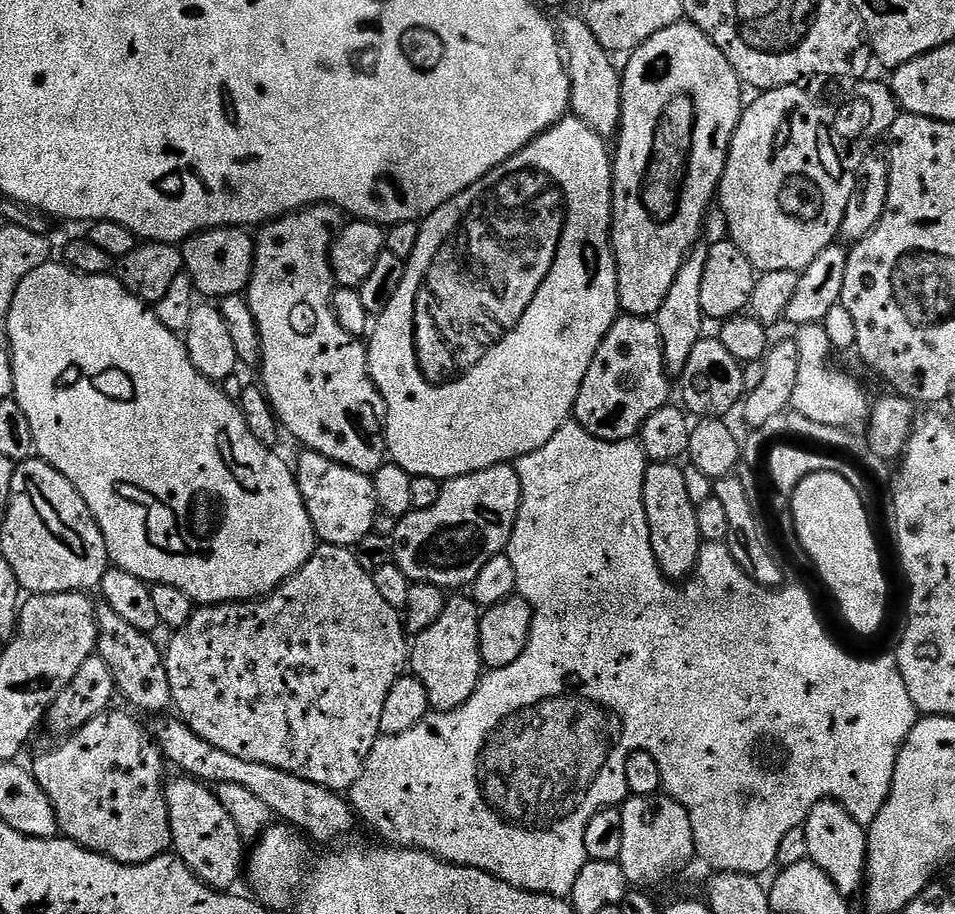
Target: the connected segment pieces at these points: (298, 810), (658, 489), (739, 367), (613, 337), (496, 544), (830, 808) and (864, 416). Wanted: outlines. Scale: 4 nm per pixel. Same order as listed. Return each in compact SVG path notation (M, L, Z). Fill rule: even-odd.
M156 714L151 717L150 735L160 745L164 759L183 775L202 784L237 784L250 790L260 801L266 802L269 813L283 823L299 830L309 841L332 844L340 840L355 824L358 817L349 801L341 793L332 792L326 786L306 782L298 774L286 774L286 770L274 770L274 766L262 766L262 762L245 762L235 754L226 754L218 746L210 746L206 738L198 738L194 730L176 714Z
M649 463L644 475L644 505L650 526L650 546L660 571L673 582L689 579L696 569L702 541L698 534L697 504L690 502L684 468L679 463Z
M719 338L700 339L686 362L686 370L678 378L678 384L683 407L696 418L727 417L727 412L737 411L746 396L744 365L738 358L734 358L734 354L730 354L730 350L726 350L726 346L722 346Z
M621 315L610 326L586 378L578 390L574 409L575 423L599 440L631 440L641 426L662 405L669 403L670 377L664 369L664 343L655 319Z
M508 462L495 464L486 470L471 472L453 480L445 480L440 485L438 502L434 502L434 506L426 506L426 510L413 508L397 519L396 529L390 538L393 561L413 584L433 584L445 590L467 589L474 582L474 578L478 578L482 566L486 566L490 558L501 555L507 549L521 502L522 482L515 467Z
M819 800L804 819L808 859L815 862L838 886L843 896L855 897L864 887L864 871L868 868L868 834L865 825L851 816L836 800Z
M801 324L795 329L798 346L798 379L796 379L791 411L814 423L841 429L863 425L870 415L870 400L859 382L832 365L834 349L823 324Z

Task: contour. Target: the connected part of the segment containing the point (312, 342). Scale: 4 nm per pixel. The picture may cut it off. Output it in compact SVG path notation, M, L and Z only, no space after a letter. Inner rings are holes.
M314 204L278 220L269 220L254 236L256 257L246 295L258 322L262 346L259 383L276 411L283 431L304 444L300 446L307 451L317 452L350 470L371 476L386 463L388 456L386 428L381 416L384 399L368 369L367 347L342 330L332 309L332 294L338 287L332 273L332 241L341 227L342 213L330 204Z

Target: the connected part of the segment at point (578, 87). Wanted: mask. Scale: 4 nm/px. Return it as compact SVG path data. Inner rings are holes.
M583 15L564 16L558 20L558 35L568 77L572 83L571 115L586 122L598 135L605 138L615 137L620 130L621 69L612 65L613 57L603 48L601 42L598 42L598 38L594 36L594 31L590 30Z

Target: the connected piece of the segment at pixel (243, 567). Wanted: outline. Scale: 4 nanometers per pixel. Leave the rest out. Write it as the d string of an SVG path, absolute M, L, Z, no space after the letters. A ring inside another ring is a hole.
M49 262L49 263L47 263L47 264L43 264L43 265L42 265L42 266L38 266L38 270L34 270L34 274L29 274L29 275L28 275L28 276L27 276L27 277L26 277L26 279L25 279L25 280L23 280L23 282L22 282L22 286L18 286L18 294L14 294L14 306L10 306L10 310L9 310L9 311L8 311L8 314L7 314L7 317L6 317L6 323L8 323L8 325L6 325L6 331L7 331L7 334L8 334L8 345L10 345L10 346L11 346L11 347L12 347L12 387L13 387L13 389L14 389L14 399L15 399L15 400L16 400L16 401L17 401L17 402L18 402L18 406L22 406L22 414L26 414L26 418L27 418L27 420L29 420L29 421L30 421L30 430L31 430L31 431L32 431L32 433L33 433L33 434L34 434L34 442L35 442L35 443L36 443L36 447L35 447L35 449L34 449L34 452L35 452L35 455L36 455L36 456L37 456L37 457L39 457L39 459L42 459L42 460L44 460L44 461L46 461L46 462L47 462L47 463L48 463L48 464L49 464L49 465L50 465L50 466L54 466L54 470L58 470L58 471L59 471L59 472L61 472L61 474L63 474L63 475L64 475L64 477L65 477L65 478L66 478L66 479L68 479L68 480L69 480L69 481L70 481L70 483L72 483L72 484L73 484L73 486L75 486L75 488L76 488L76 489L77 489L77 490L78 490L78 494L79 494L79 495L80 495L80 497L82 497L82 498L83 498L83 499L84 499L84 501L85 501L85 502L86 502L86 506L87 506L87 507L88 507L88 509L90 509L90 510L91 510L91 512L92 512L92 513L93 513L93 514L94 514L94 518L95 518L95 519L96 519L96 521L97 521L97 522L98 522L98 526L99 526L99 527L100 527L100 529L101 529L101 530L102 530L102 534L103 534L103 535L104 535L104 541L105 541L105 542L106 542L106 546L107 546L107 547L108 547L108 559L109 559L109 561L111 561L111 563L112 563L112 564L113 564L113 565L115 565L115 567L117 567L117 568L121 568L121 569L122 569L122 570L126 570L126 571L127 571L127 572L129 572L129 573L130 573L130 574L134 574L134 575L135 575L135 576L137 576L137 577L138 577L138 578L142 578L142 579L143 579L143 580L147 580L147 581L148 581L148 583L149 583L149 585L153 585L153 584L165 584L165 585L166 585L166 586L174 586L174 587L175 587L175 588L177 588L177 589L178 589L178 590L182 590L182 594L186 594L186 595L187 595L187 596L188 596L188 597L190 597L190 598L191 598L191 600L193 600L193 602L195 602L195 603L196 603L196 604L197 604L197 605L200 605L200 606L207 606L207 605L210 605L210 604L231 604L231 603L233 603L233 602L243 602L243 601L246 601L246 600L254 600L254 599L257 599L257 598L263 598L263 597L265 597L265 596L267 596L267 595L268 595L268 593L270 593L270 592L273 592L273 590L274 590L274 589L275 589L275 588L277 588L277 586L279 586L279 585L280 585L280 584L285 584L285 582L286 582L286 581L288 581L288 579L290 579L290 577L292 577L292 575L293 575L293 574L294 574L294 573L295 573L295 572L297 572L297 571L298 571L298 570L302 570L302 566L306 566L306 562L307 562L307 561L308 561L308 559L310 559L310 558L311 558L311 557L312 557L312 556L313 556L313 554L315 554L315 553L316 553L316 549L317 549L317 547L318 547L318 541L317 541L317 538L316 538L316 531L315 531L315 530L314 530L314 526L313 526L313 525L312 525L312 523L311 523L311 522L310 522L310 514L309 514L309 513L308 513L308 511L307 511L307 510L306 510L306 506L305 506L305 505L304 505L304 499L303 499L303 498L302 498L302 494L301 494L301 493L300 493L300 487L299 487L299 486L298 486L298 482L297 482L297 481L296 481L296 473L295 473L295 471L294 471L294 468L293 468L293 465L292 465L292 464L291 464L291 463L289 463L289 464L287 464L287 462L286 462L286 461L284 461L284 460L283 460L283 458L282 458L282 457L280 457L280 456L279 456L279 454L278 454L278 453L279 453L279 451L276 451L276 450L273 450L273 449L271 449L271 448L267 448L267 446L265 446L265 445L264 445L264 444L263 444L263 443L262 443L262 442L258 442L258 438L254 438L254 434L250 434L250 426L246 426L246 418L245 418L245 417L244 417L244 416L243 416L243 415L242 415L242 413L241 413L241 412L240 412L240 405L239 405L239 403L237 403L237 401L234 401L234 400L231 400L231 398L229 398L229 397L228 397L228 396L227 396L227 395L226 395L226 394L224 394L224 393L223 393L223 390L222 390L222 388L221 388L221 387L220 387L220 386L217 386L217 385L216 385L216 384L215 384L215 383L213 383L213 381L211 381L211 380L208 380L208 379L207 379L207 378L205 378L205 377L204 377L204 375L202 375L202 373L200 373L200 372L199 372L199 370L197 370L197 369L196 369L196 367L195 367L195 366L194 366L194 362L190 362L190 354L189 354L189 353L188 353L188 345L187 345L187 343L185 343L185 341L184 341L184 340L183 340L183 339L181 339L181 337L180 337L180 336L179 336L179 335L177 335L177 333L175 333L175 332L171 332L171 331L170 331L170 330L166 330L166 326L162 326L162 322L158 322L158 318L157 318L157 317L156 317L156 314L155 314L155 311L153 311L153 309L152 309L152 308L151 308L151 307L149 307L149 305L147 305L147 304L145 304L145 303L144 303L144 301L143 301L143 300L139 300L139 299L138 299L138 298L137 298L137 296L135 296L135 295L134 295L134 294L130 294L130 290L126 290L126 286L122 286L122 282L121 282L121 281L120 281L120 280L117 280L117 279L116 279L116 277L115 277L115 275L112 275L112 274L105 274L105 275L102 275L102 276L81 276L81 275L80 275L80 273L79 273L79 272L73 272L73 271L72 271L72 269L71 269L71 268L69 268L69 267L68 267L68 265L67 265L67 264L65 264L65 263L63 263L63 262L57 262L57 264L55 264L55 262Z

